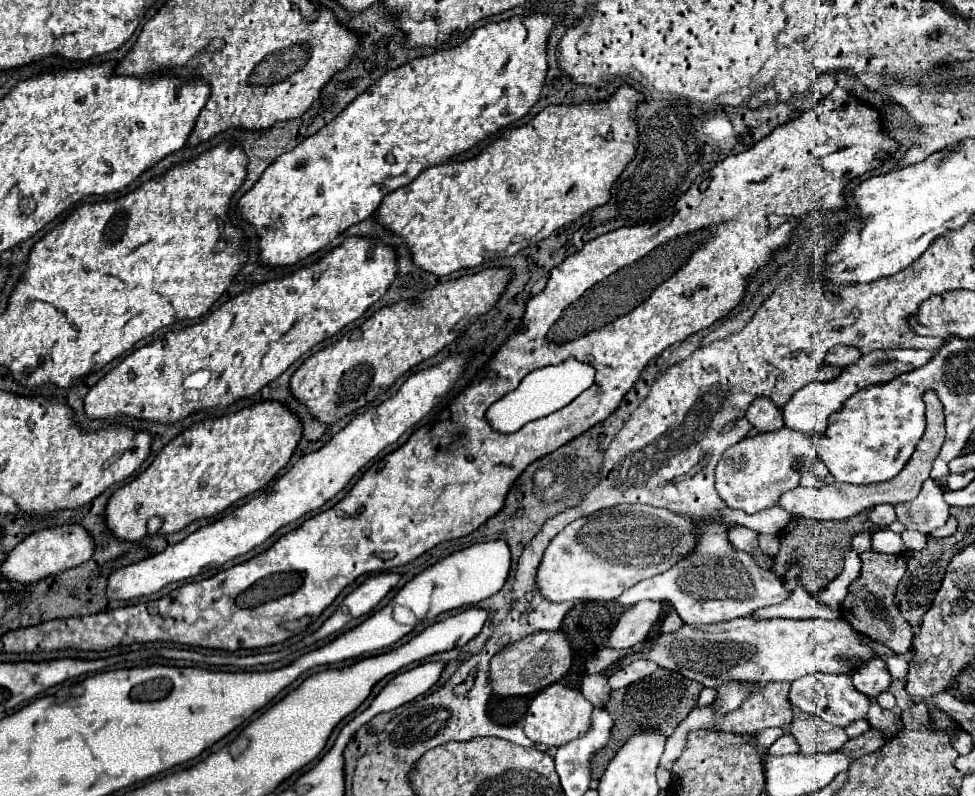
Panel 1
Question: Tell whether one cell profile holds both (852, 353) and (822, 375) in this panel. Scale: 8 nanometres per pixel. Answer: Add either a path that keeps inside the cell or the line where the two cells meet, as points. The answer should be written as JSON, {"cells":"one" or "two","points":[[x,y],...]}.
{"cells":"two","points":[[823,363],[829,364],[830,366],[837,366],[838,368],[842,369]]}

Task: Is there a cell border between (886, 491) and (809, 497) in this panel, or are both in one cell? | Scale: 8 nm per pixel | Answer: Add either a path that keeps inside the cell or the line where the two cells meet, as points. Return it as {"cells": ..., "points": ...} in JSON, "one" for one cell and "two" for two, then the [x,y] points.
{"cells":"one","points":[[848,505]]}

